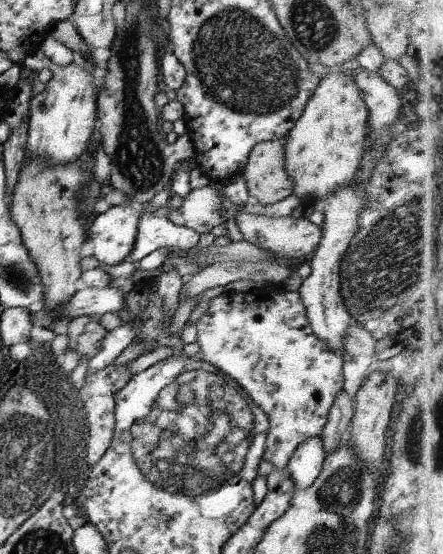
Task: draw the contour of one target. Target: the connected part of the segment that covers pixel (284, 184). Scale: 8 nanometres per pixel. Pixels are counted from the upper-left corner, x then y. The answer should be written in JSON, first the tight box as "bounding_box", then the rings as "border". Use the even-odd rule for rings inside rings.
{"bounding_box":[242,140,293,204],"border":[[[283,140],[261,142],[250,152],[242,172],[250,201],[274,204],[292,194],[293,182],[283,168]]]}

